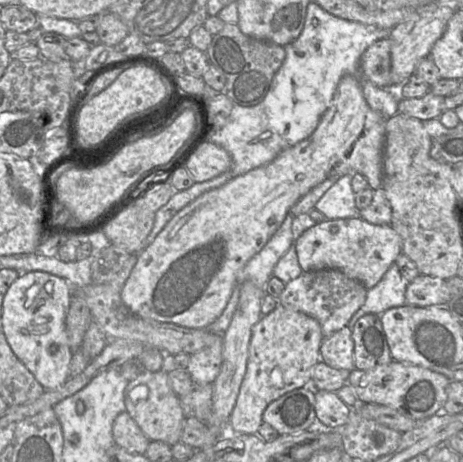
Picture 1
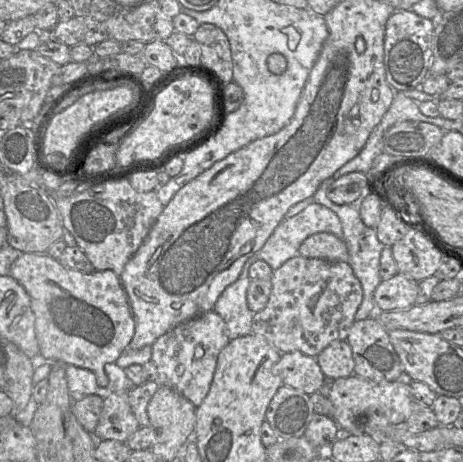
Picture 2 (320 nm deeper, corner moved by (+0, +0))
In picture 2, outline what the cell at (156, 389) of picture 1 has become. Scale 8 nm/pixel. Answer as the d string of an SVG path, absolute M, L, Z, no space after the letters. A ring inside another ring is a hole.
M115 392L104 399L98 424L91 434L96 440L126 440L140 428L131 409L128 392Z

